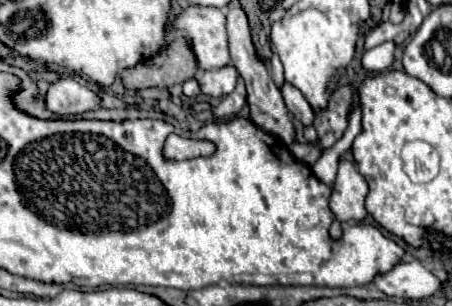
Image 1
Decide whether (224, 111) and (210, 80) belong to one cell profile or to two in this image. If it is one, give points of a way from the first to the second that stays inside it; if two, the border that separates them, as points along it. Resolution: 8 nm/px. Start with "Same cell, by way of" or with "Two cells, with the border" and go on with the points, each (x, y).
Two cells, with the border (218, 99), (220, 97), (226, 96), (227, 94), (231, 94), (231, 92), (233, 92), (233, 90), (235, 90), (236, 88), (238, 77), (240, 77)

